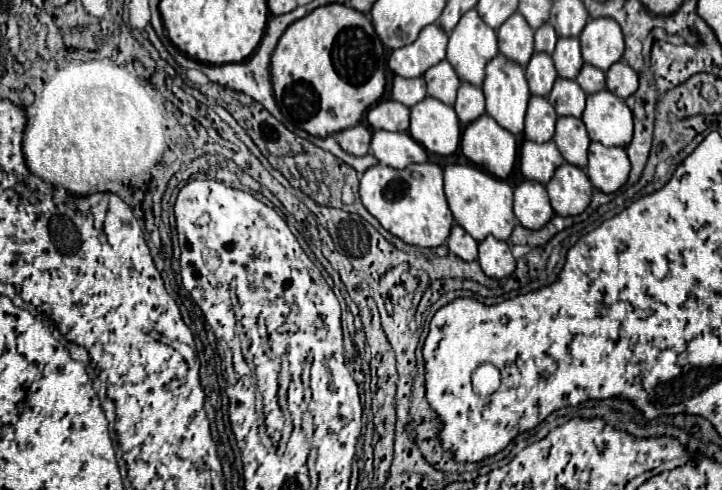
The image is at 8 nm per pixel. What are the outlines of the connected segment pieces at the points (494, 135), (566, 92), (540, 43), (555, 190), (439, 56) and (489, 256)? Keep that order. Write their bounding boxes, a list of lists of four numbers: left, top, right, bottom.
[[460,115,518,179],[548,79,586,117],[534,23,558,55],[546,163,592,215],[388,25,448,79],[478,235,516,279]]

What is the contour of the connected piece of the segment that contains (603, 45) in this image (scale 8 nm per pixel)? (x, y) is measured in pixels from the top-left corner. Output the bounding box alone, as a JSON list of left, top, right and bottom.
[580,19,624,71]

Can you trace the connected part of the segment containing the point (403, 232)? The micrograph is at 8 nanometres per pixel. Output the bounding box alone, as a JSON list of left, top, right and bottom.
[360,163,454,249]

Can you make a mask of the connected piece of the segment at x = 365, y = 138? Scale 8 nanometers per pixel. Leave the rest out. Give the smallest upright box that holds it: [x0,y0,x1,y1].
[334,125,372,157]

